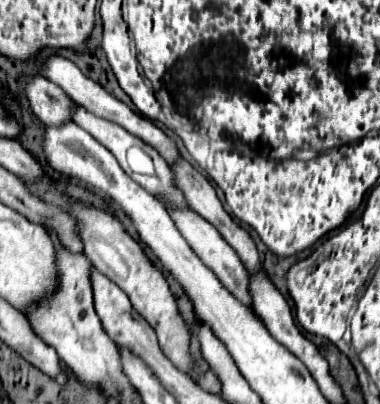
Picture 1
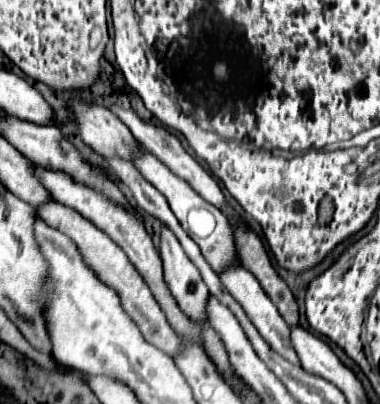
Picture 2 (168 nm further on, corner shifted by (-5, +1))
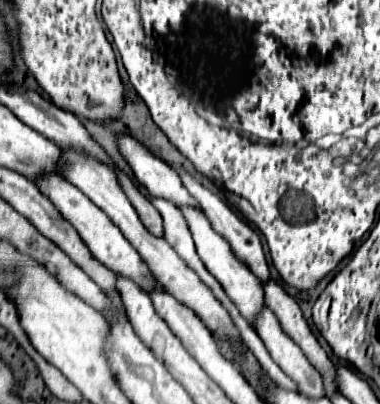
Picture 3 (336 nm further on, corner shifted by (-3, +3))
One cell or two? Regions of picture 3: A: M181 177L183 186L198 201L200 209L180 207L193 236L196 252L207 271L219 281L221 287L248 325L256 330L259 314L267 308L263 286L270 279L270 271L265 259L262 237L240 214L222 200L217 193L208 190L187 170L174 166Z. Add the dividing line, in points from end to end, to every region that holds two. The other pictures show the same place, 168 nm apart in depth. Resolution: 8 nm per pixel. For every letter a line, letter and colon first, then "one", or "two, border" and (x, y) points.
A: two, border (201, 209), (210, 226), (263, 284)

